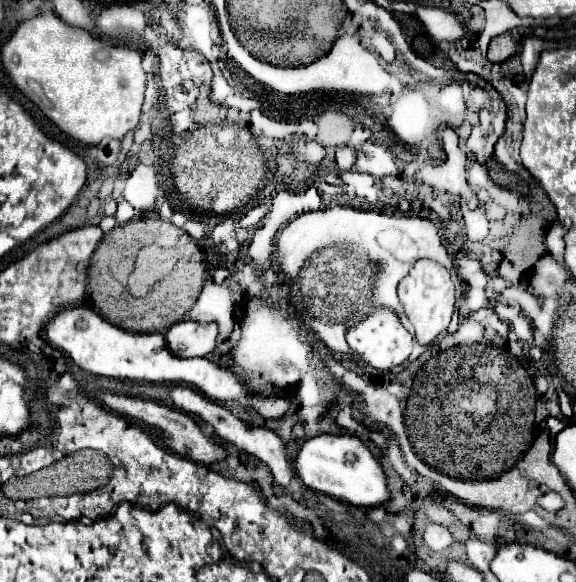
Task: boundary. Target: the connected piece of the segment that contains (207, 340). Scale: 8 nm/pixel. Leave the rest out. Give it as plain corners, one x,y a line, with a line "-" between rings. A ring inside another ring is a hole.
182,320
176,322
168,332
166,332
166,342
172,354
182,356
182,358
192,358
192,356
208,356
216,348
216,336
218,336
218,326
212,324
200,324
194,320

